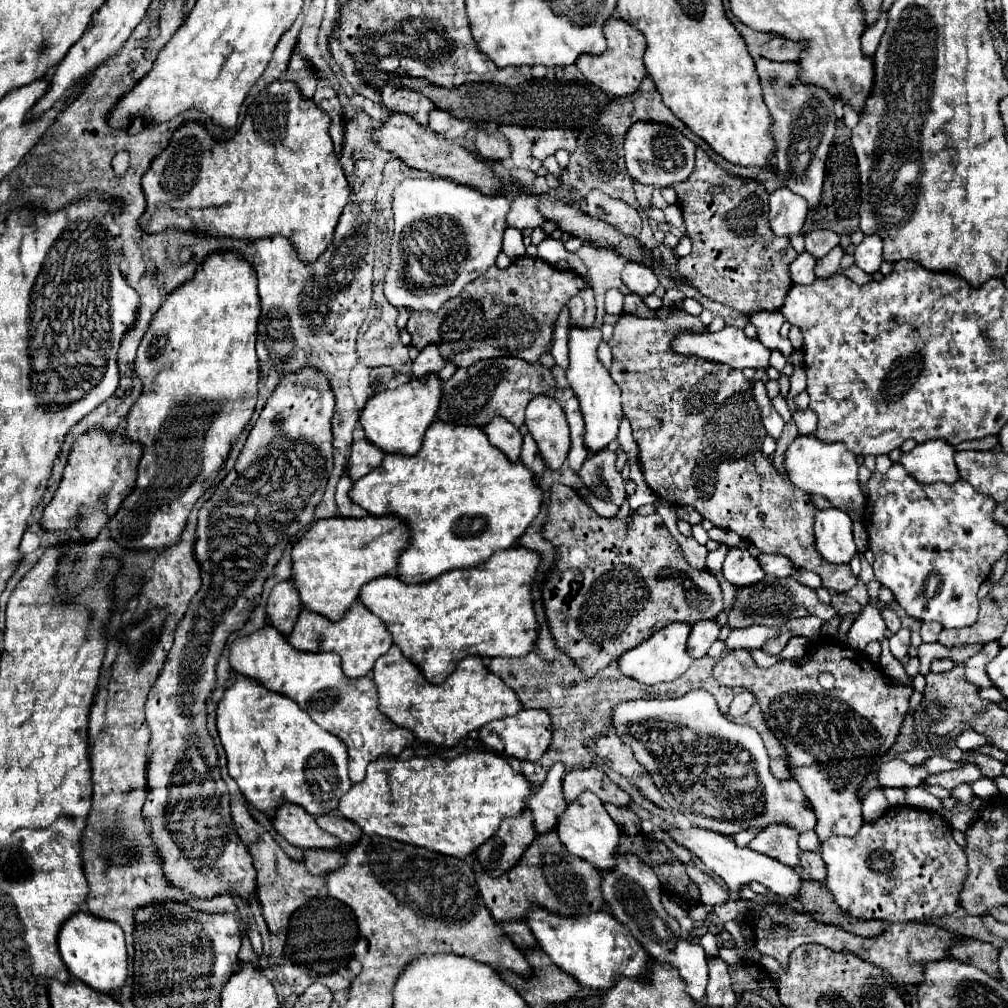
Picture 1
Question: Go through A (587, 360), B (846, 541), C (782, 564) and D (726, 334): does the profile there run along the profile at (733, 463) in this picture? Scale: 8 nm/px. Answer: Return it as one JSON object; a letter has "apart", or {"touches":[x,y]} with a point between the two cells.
{"A":{"touches":[619,388]},"B":{"touches":[816,548]},"C":{"touches":[780,555]},"D":{"touches":[696,356]}}

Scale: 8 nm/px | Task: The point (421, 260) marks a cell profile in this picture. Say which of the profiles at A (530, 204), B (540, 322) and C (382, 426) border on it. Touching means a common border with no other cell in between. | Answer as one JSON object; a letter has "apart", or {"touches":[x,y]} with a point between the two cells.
{"A":{"touches":[508,212]},"B":{"touches":[453,297]},"C":"apart"}

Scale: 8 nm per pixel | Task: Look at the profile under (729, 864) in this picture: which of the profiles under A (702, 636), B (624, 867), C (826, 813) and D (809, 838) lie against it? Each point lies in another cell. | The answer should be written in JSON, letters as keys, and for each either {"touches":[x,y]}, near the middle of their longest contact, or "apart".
{"A":"apart","B":"apart","C":"apart","D":"apart"}

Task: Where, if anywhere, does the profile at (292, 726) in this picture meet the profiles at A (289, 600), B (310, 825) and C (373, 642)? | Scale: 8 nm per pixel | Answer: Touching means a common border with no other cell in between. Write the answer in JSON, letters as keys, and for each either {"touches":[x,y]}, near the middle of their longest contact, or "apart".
{"A":"apart","B":{"touches":[296,805]},"C":"apart"}

